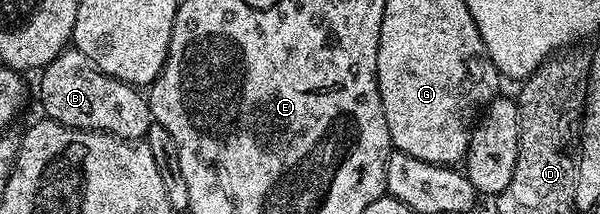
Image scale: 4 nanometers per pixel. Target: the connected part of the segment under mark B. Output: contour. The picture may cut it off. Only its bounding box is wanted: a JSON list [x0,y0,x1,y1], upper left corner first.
[38,48,153,142]

